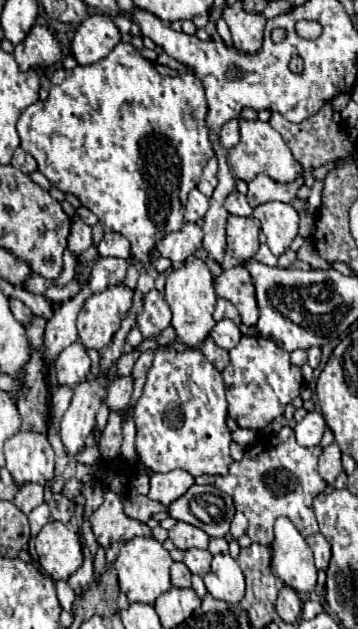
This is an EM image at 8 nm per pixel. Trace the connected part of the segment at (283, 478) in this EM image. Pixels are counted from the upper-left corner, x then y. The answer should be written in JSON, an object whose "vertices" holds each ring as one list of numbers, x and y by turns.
{"vertices":[[282,427,270,437,270,441,246,447,242,461,234,461,228,475,216,477,216,487,232,495,236,509,246,515,250,523,248,537,254,543,272,543,272,527,278,517,288,517,304,537,318,533,312,499,326,489,324,479,316,471,320,451,320,447,300,447,294,431,290,427]]}

